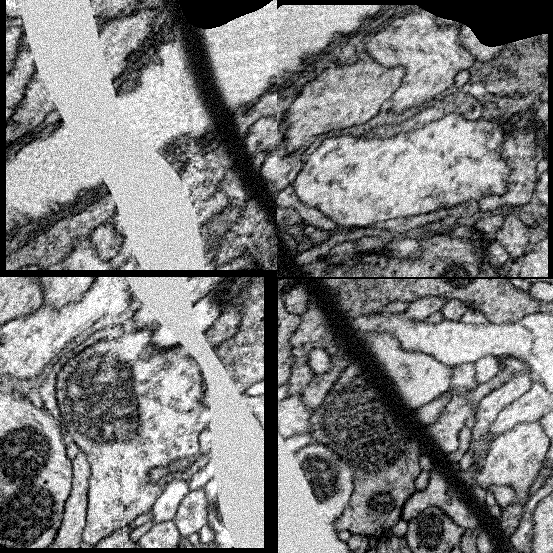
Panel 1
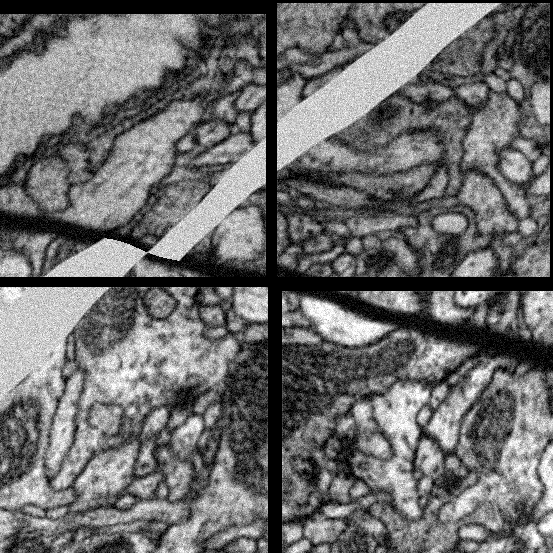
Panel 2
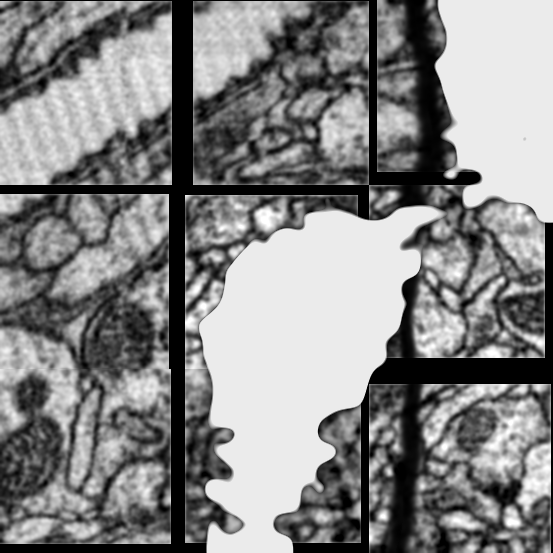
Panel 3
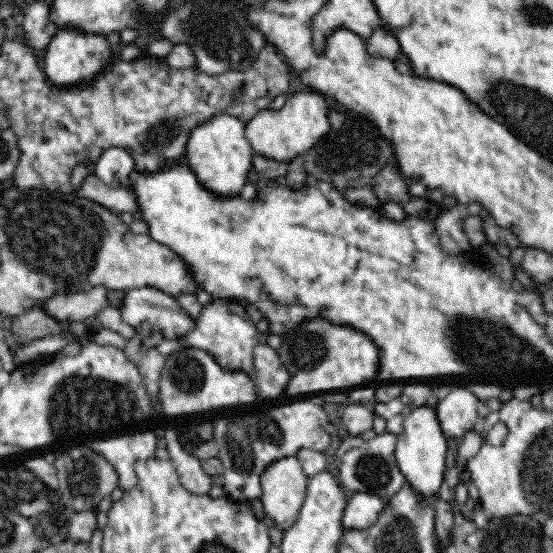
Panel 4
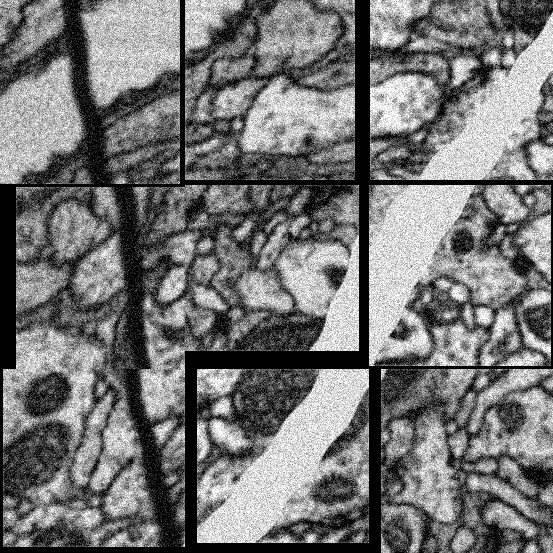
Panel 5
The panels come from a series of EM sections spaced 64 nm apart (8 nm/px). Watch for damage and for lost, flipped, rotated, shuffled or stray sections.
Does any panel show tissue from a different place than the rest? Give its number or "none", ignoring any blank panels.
4

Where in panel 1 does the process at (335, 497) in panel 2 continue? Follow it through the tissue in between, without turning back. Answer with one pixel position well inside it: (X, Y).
(432, 536)

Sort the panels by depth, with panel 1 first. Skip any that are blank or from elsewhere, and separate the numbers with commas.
1, 5, 3, 2

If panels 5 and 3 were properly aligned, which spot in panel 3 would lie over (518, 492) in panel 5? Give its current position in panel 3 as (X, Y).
(472, 495)

